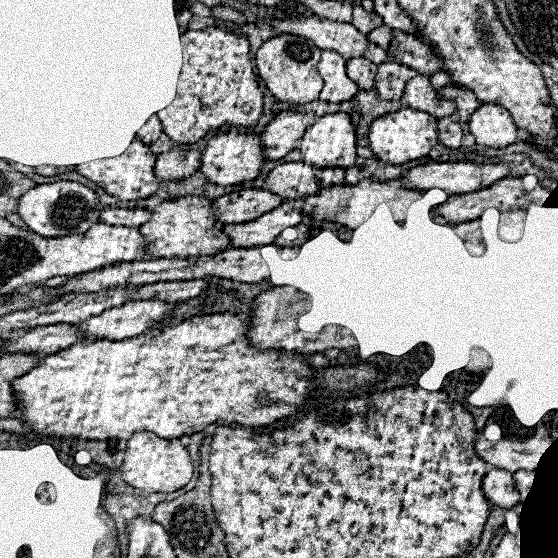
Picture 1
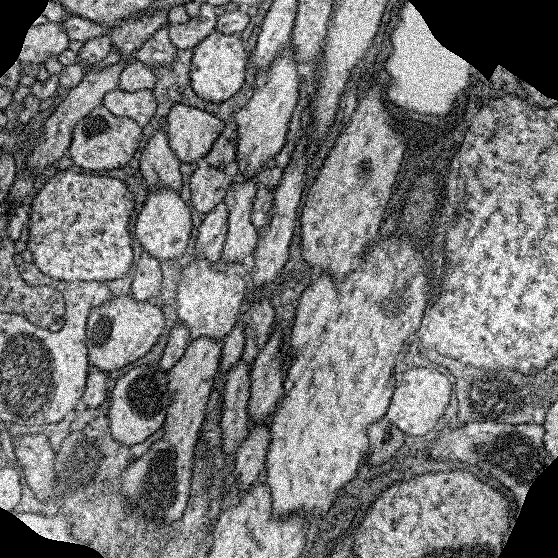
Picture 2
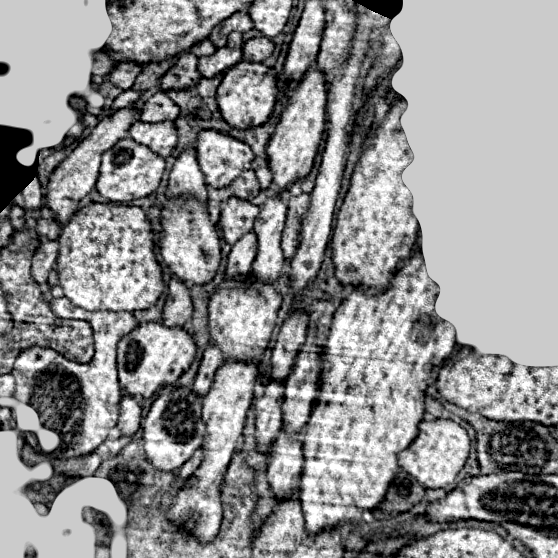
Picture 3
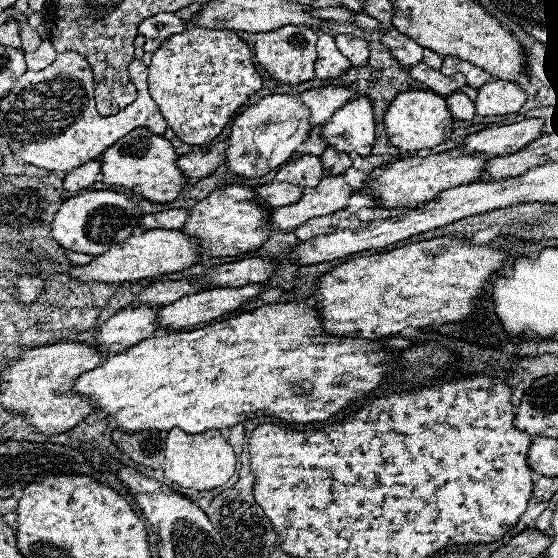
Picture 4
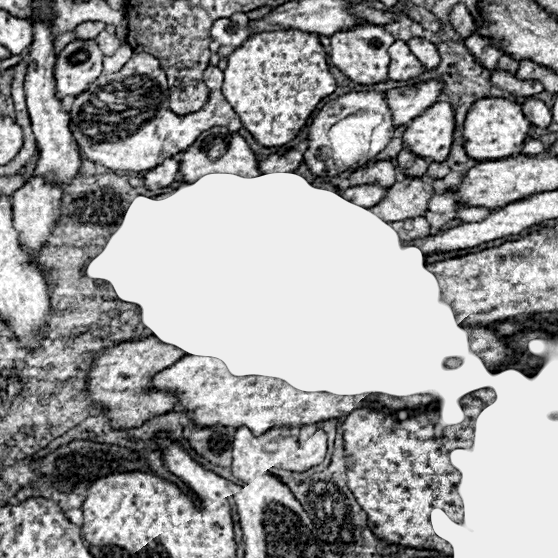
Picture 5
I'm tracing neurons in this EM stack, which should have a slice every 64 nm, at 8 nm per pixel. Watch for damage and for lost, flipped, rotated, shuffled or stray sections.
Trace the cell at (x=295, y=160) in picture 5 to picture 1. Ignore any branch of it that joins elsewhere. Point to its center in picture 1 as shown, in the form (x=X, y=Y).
(x=177, y=164)

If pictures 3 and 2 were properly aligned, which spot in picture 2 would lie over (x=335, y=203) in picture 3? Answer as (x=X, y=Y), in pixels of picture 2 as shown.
(x=306, y=173)

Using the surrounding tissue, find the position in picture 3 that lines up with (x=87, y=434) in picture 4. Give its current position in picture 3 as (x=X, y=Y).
(x=357, y=532)

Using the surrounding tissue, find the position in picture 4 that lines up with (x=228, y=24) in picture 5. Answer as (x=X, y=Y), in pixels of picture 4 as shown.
(x=152, y=22)

